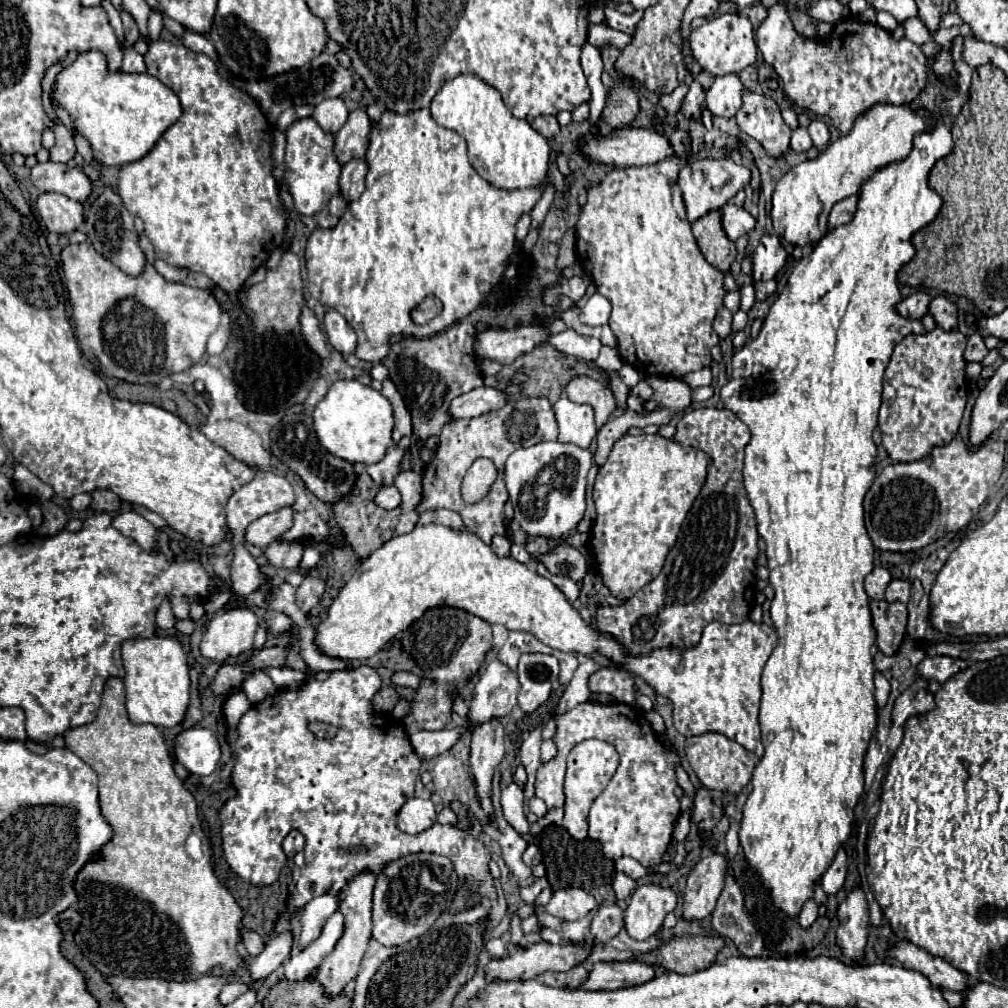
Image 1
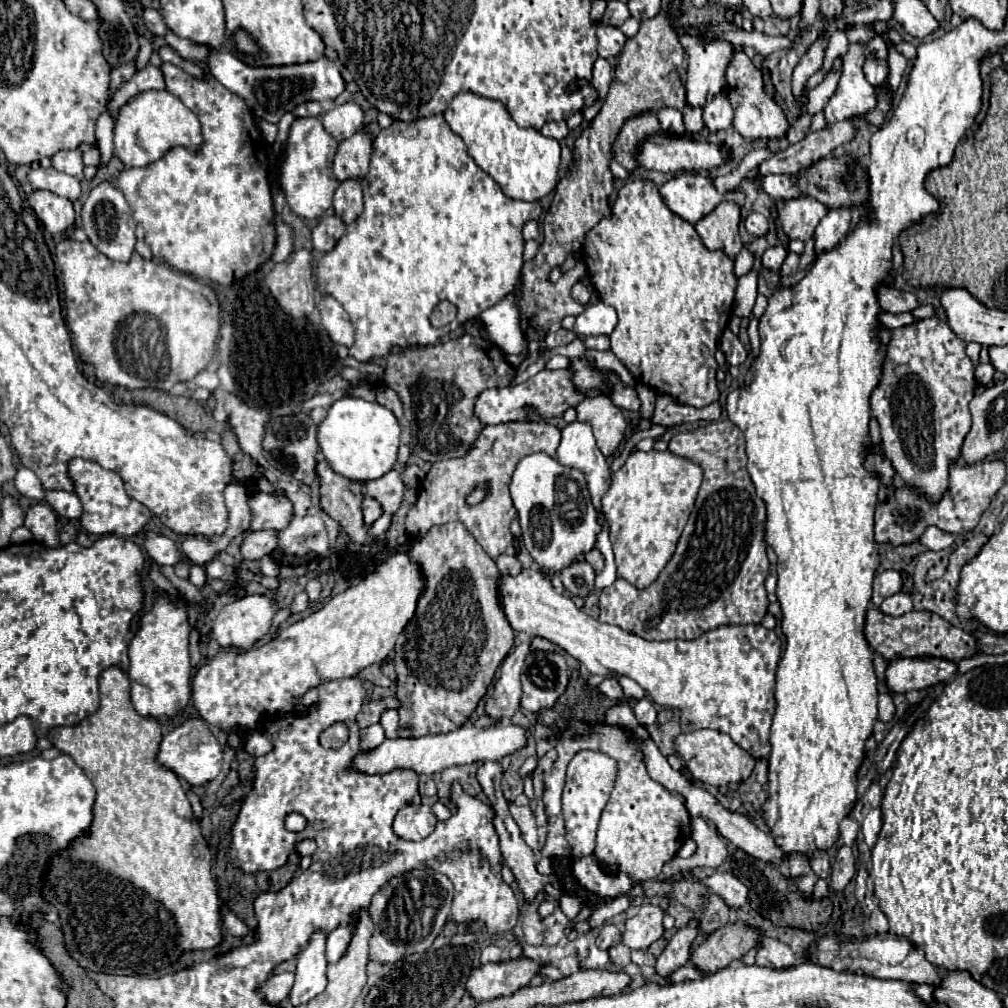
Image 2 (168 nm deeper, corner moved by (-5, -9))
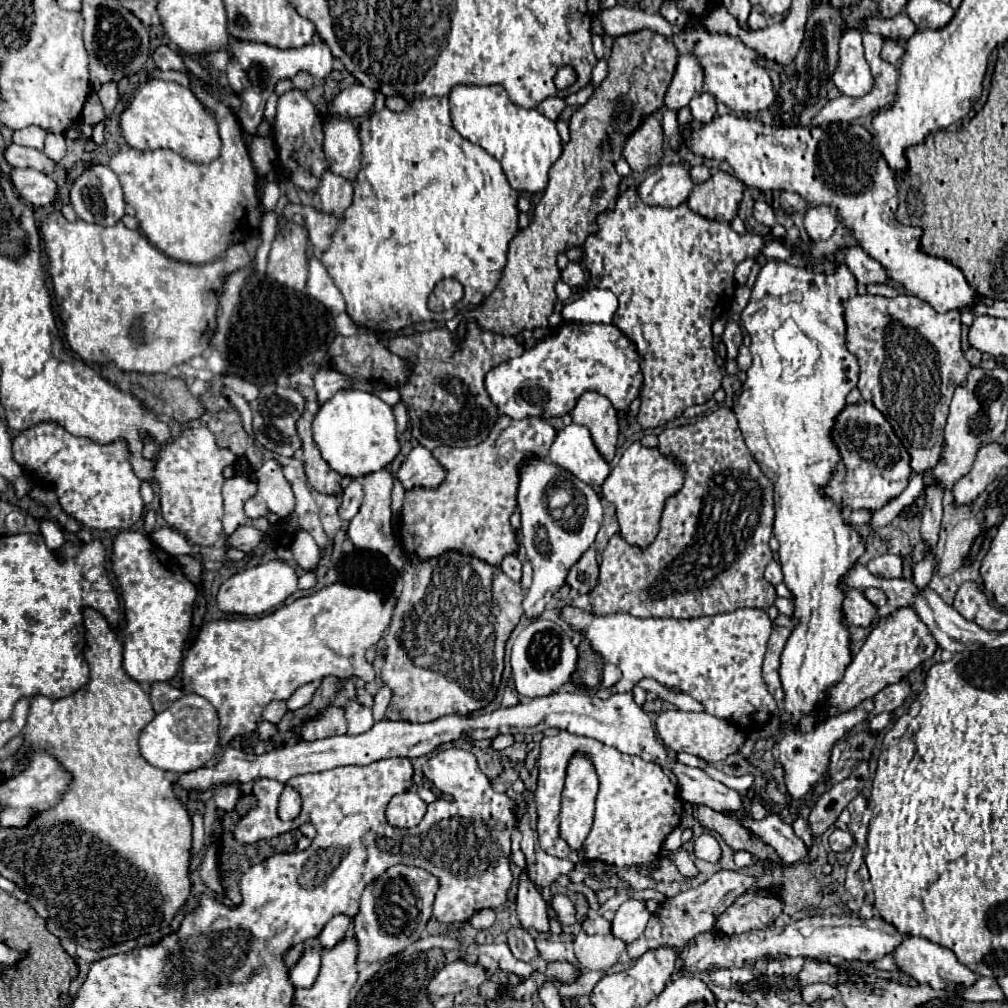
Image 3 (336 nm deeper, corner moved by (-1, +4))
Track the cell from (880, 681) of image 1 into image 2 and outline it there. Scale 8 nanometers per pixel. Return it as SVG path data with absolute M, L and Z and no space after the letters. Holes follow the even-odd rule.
M880 694L880 702L878 702L878 710L880 710L880 714L878 714L878 718L886 724L886 722L890 722L892 720L892 716L894 716L894 712L896 712L896 708L894 708L894 702L892 702L892 696L890 694Z

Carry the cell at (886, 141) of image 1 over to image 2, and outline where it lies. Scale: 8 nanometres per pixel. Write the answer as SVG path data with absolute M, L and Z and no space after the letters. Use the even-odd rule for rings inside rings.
M810 196L788 200L780 218L782 228L788 234L788 238L808 240L826 212L828 208Z

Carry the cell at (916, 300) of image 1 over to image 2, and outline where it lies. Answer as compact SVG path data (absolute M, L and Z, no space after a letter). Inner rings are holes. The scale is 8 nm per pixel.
M880 284L876 288L876 296L878 296L878 304L882 310L888 310L892 314L900 314L900 312L912 312L918 306L918 300L912 292L904 292L904 290L896 290L890 284Z

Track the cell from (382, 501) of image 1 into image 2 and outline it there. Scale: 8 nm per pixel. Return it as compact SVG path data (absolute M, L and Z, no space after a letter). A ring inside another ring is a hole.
M364 498L362 500L362 514L364 514L364 522L372 524L380 514L382 514L382 506L374 500L374 498Z

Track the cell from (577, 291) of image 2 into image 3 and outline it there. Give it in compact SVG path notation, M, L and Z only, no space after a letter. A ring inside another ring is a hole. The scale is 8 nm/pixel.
M568 263L568 267L562 271L562 281L570 287L582 287L584 281L584 271L578 263Z

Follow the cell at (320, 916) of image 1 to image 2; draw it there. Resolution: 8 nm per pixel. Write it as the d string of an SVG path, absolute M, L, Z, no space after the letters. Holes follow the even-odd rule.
M314 932L306 950L296 956L296 982L290 990L290 1004L300 1006L318 996L326 988L326 958L324 958L326 936Z

